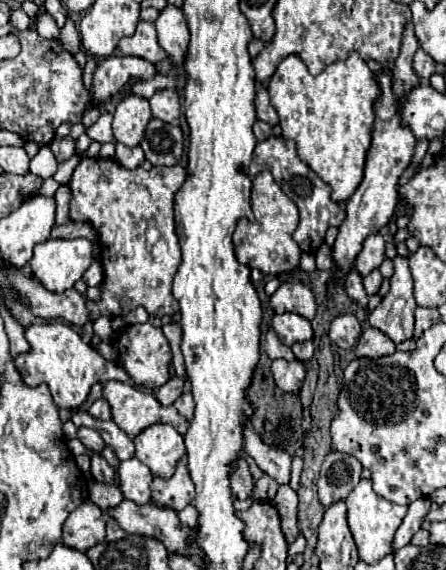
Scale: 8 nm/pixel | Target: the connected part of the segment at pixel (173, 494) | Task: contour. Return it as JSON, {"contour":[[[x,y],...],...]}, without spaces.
{"contour":[[[185,461],[177,463],[177,471],[171,479],[155,477],[151,483],[151,497],[153,503],[159,507],[173,507],[175,511],[181,511],[191,503],[193,495],[195,487],[191,487],[191,477],[185,467]]]}

